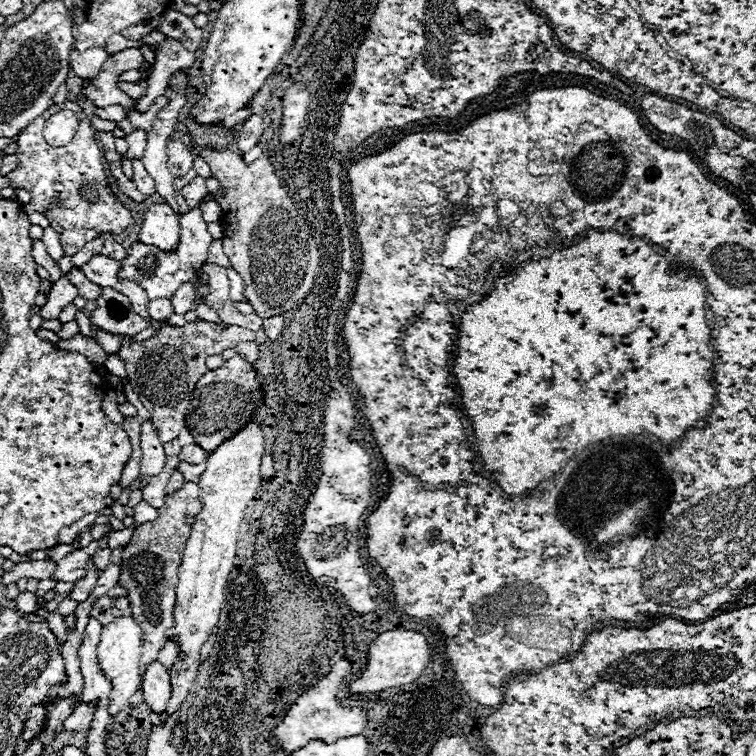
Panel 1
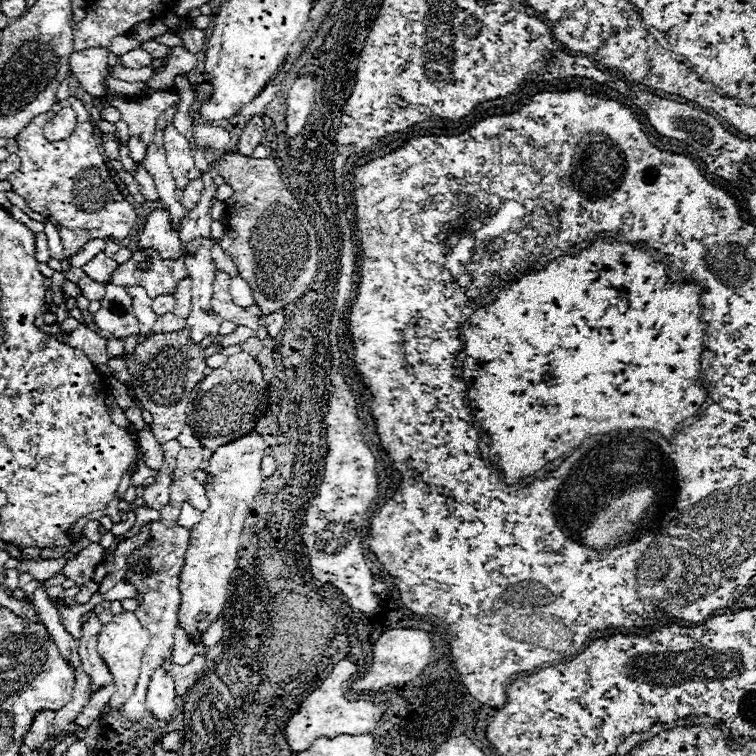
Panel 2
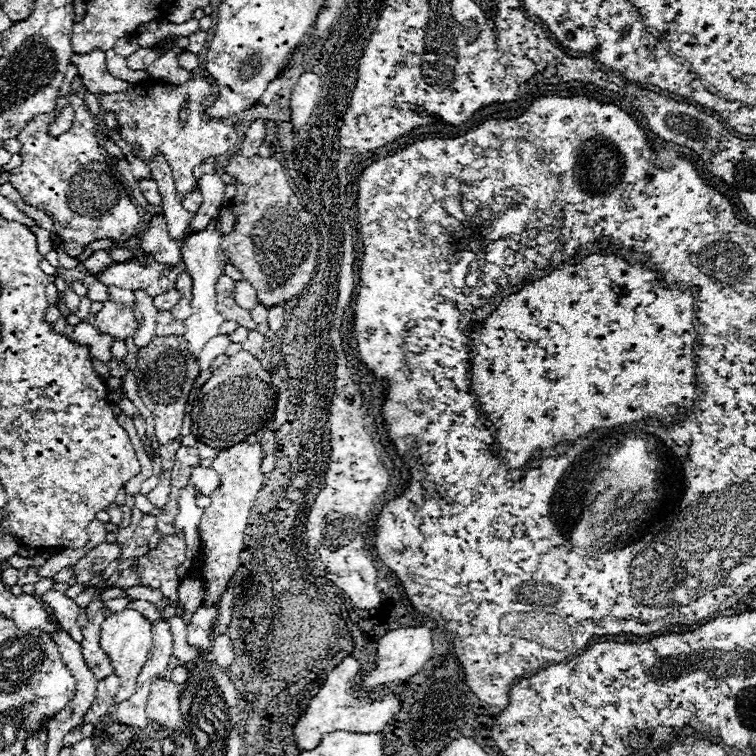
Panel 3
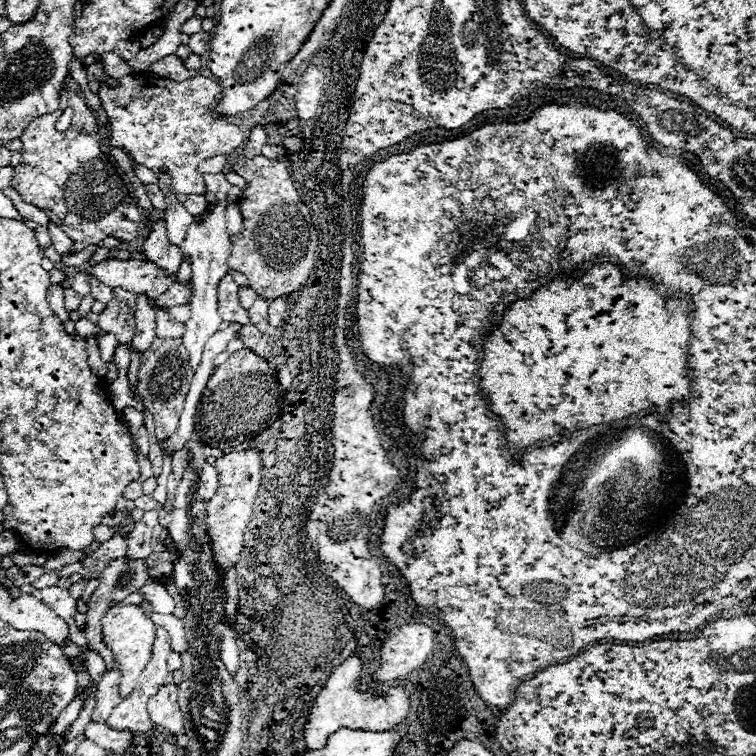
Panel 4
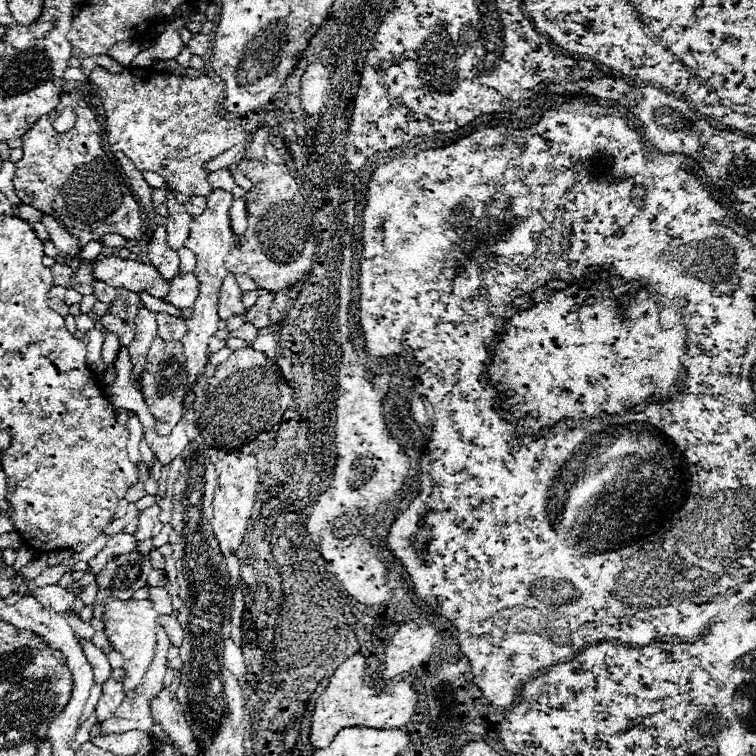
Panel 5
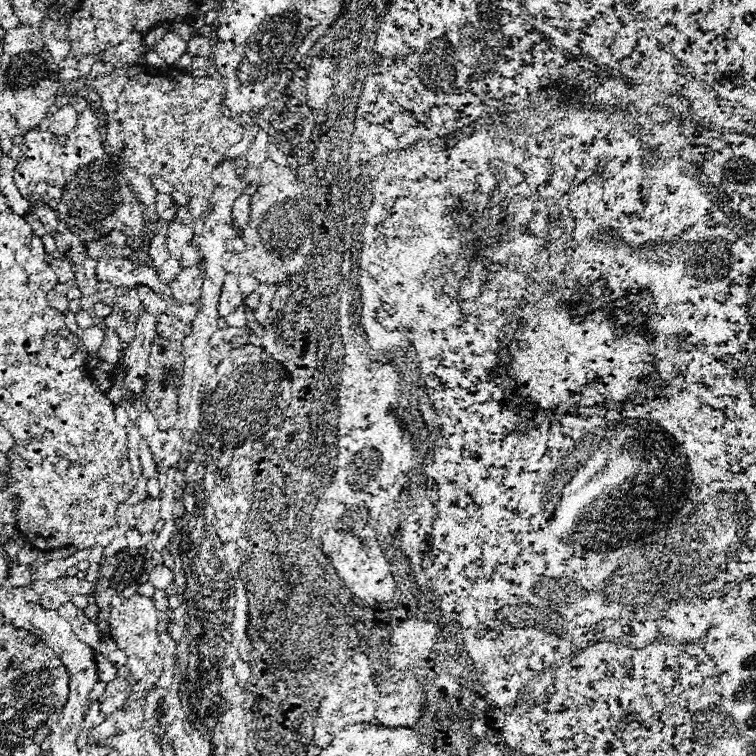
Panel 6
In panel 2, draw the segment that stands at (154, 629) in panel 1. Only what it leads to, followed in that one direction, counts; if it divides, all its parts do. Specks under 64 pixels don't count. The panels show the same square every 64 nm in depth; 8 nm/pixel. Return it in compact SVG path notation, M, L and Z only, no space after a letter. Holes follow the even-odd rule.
M178 470L174 472L176 482L172 484L172 492L170 492L170 502L160 510L160 520L152 522L150 526L150 540L144 548L132 552L132 556L128 558L128 572L126 578L130 580L130 584L140 592L140 596L136 600L140 600L140 608L134 612L140 620L140 624L150 632L150 646L144 652L142 658L142 668L140 668L140 678L136 684L136 692L130 696L130 700L126 700L126 704L122 704L120 712L122 716L126 716L128 720L136 722L144 718L144 702L146 702L146 694L148 694L148 680L154 674L154 670L158 666L164 664L166 658L172 656L172 644L174 644L174 628L176 628L176 614L178 614L178 604L180 604L180 592L178 592L178 576L182 572L184 566L184 554L188 548L188 538L190 538L190 530L178 526L176 518L180 516L182 504L184 500L188 500L194 508L198 510L206 510L208 508L208 498L204 496L206 490L202 486L194 486L194 482L188 480L180 480Z

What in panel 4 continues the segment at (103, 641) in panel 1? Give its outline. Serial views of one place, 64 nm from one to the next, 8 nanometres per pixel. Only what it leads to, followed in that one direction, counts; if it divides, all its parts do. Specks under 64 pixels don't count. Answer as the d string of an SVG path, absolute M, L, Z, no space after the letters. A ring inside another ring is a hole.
M138 604L114 606L114 608L108 608L108 612L102 616L102 636L106 646L112 650L114 660L118 662L118 670L122 672L120 696L126 698L134 690L138 676L142 674L142 670L146 668L152 656L152 644L156 640L156 624Z

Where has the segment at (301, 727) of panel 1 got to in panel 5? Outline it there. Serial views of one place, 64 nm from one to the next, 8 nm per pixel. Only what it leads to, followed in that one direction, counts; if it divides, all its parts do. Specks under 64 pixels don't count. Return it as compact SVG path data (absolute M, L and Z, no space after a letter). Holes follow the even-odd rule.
M360 654L350 656L348 660L344 660L342 666L336 668L324 694L318 698L314 706L312 726L310 726L310 742L314 748L326 748L340 728L366 726L374 730L394 730L406 726L412 720L416 706L416 692L410 682L400 680L382 694L366 686L364 674L366 674L366 660Z

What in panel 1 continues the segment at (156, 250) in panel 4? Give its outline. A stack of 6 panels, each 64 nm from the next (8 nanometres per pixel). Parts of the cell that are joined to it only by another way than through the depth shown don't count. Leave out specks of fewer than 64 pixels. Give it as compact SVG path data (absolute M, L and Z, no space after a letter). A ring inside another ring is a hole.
M154 204L146 214L138 234L138 240L148 246L158 246L164 252L172 252L178 248L178 216L172 212L168 204Z

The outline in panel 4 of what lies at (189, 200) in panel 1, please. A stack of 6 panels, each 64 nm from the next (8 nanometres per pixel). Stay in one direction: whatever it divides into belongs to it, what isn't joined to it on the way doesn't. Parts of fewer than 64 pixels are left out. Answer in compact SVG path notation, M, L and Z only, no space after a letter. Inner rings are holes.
M190 194L184 202L184 208L192 214L192 216L200 216L206 210L206 198L202 194Z

